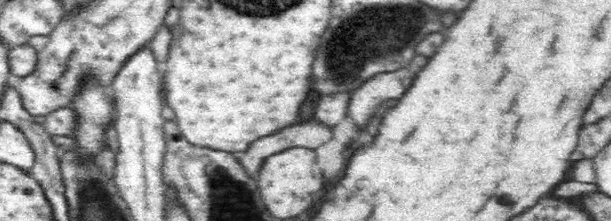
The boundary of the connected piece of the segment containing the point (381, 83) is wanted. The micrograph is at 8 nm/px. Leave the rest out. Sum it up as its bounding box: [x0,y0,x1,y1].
[346,56,428,130]

